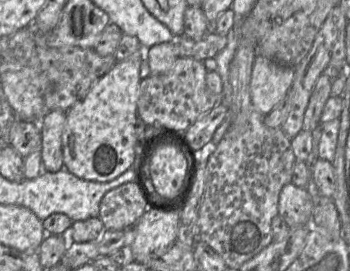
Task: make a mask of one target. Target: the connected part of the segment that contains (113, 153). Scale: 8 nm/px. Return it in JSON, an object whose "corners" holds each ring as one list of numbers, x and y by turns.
{"corners":[[141,47,128,58,116,61,92,84,86,95,68,109,62,133,63,163,64,169,78,178,107,182,133,167,139,127,139,70,145,50]]}

